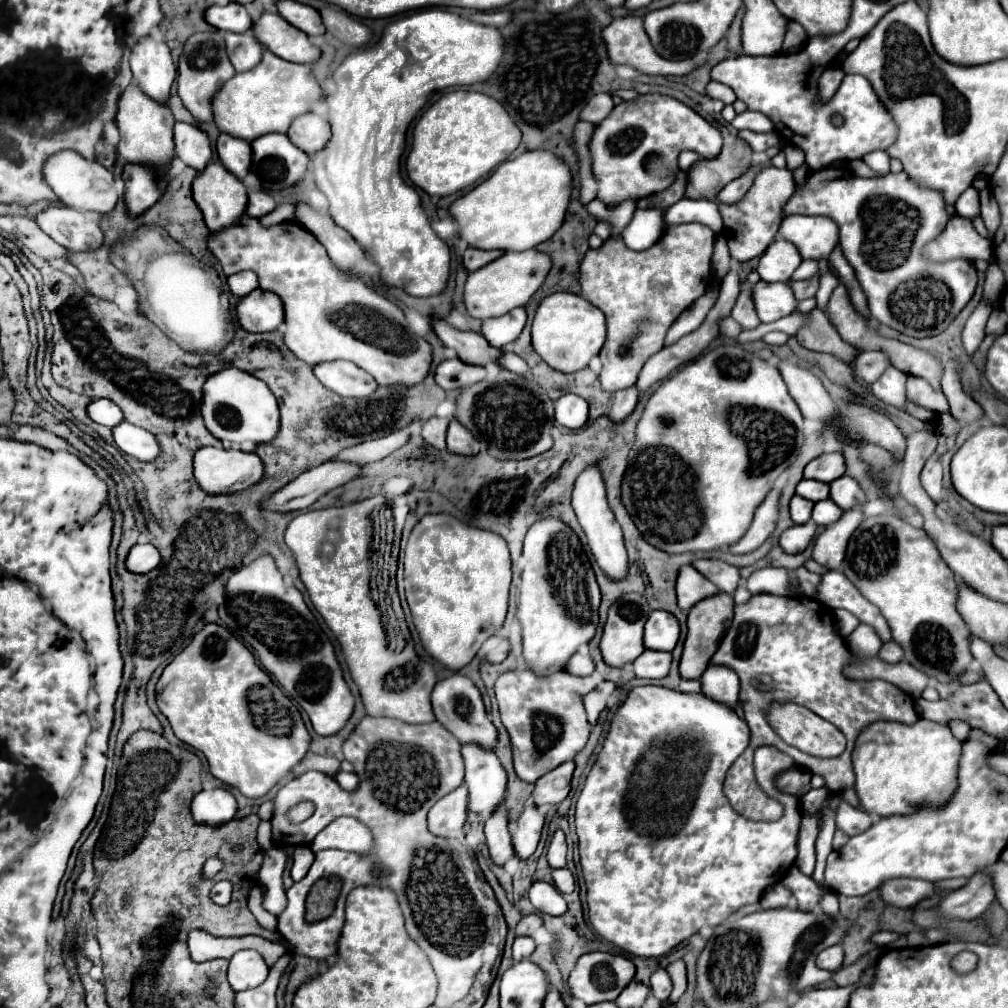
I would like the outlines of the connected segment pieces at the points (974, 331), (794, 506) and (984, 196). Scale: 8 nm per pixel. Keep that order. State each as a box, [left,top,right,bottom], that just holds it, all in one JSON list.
[[962,301,992,355],[790,495,814,525],[980,189,1000,233]]

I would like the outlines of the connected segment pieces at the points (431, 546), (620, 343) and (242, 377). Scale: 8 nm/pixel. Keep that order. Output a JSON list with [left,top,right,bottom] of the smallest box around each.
[[404,515,510,671],[580,223,716,393],[202,369,280,443]]

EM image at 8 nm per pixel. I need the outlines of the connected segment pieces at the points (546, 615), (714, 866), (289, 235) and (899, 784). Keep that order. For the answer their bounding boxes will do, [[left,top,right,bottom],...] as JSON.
[[518,519,600,675],[576,685,802,957],[208,215,432,385],[852,719,962,817]]

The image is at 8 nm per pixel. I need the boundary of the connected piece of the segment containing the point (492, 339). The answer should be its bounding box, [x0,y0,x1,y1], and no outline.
[482,307,526,349]

